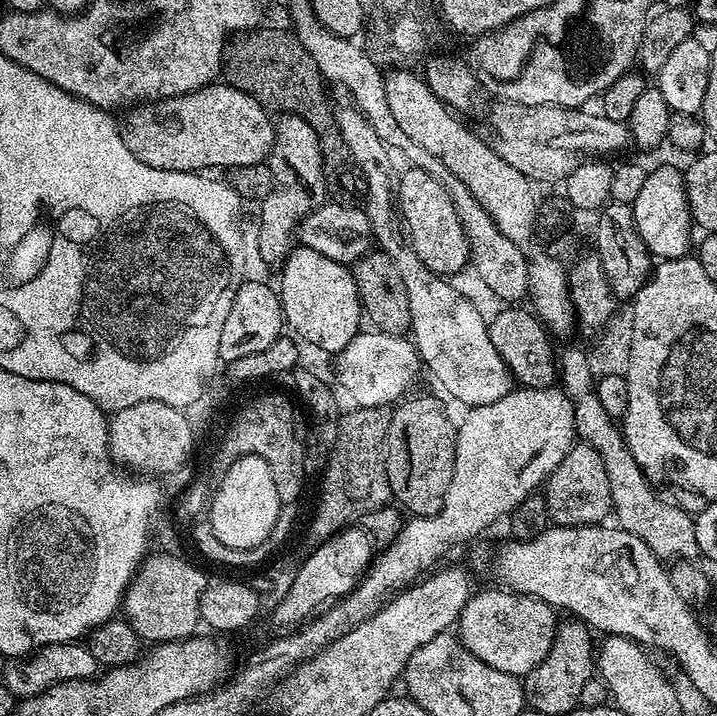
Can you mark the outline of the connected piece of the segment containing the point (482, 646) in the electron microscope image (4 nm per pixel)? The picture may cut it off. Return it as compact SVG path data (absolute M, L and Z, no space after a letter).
M496 588L477 596L476 593L469 595L458 621L458 639L474 658L486 662L486 666L523 678L548 656L556 637L558 612L552 605L533 596Z

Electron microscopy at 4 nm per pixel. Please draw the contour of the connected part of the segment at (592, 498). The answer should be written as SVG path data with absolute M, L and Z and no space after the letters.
M573 443L572 449L562 458L555 470L548 475L546 487L542 492L542 500L546 512L553 516L560 526L596 526L609 519L612 512L612 495L610 494L610 478L606 478L606 470L602 466L602 458L589 444Z

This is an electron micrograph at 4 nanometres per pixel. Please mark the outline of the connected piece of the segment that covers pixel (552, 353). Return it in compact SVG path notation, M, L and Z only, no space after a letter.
M508 306L506 310L500 311L489 321L489 336L492 344L496 346L498 354L509 367L513 379L523 387L527 388L548 388L553 387L558 378L558 358L556 350L552 348L552 338L544 324L529 309L522 309L521 306Z

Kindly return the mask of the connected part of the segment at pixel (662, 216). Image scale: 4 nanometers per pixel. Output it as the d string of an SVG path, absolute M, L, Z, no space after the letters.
M664 164L653 172L651 169L644 177L642 190L638 190L638 198L634 198L632 213L642 242L646 242L648 251L657 261L689 255L694 244L692 211L688 209L684 174L679 167L676 169Z

